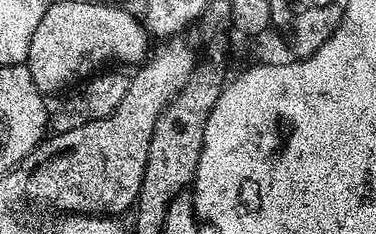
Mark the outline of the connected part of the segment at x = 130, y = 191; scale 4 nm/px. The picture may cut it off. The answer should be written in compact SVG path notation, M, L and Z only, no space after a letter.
M174 36L162 41L161 46L152 51L151 57L140 67L142 69L129 79L127 96L119 100L119 108L111 112L103 120L91 120L85 127L85 194L93 198L93 206L109 206L109 216L121 216L125 209L132 207L140 196L143 184L144 170L147 168L148 148L151 147L152 133L155 132L156 121L160 114L169 106L169 102L188 84L199 58L193 55L193 50L184 42L184 37Z

